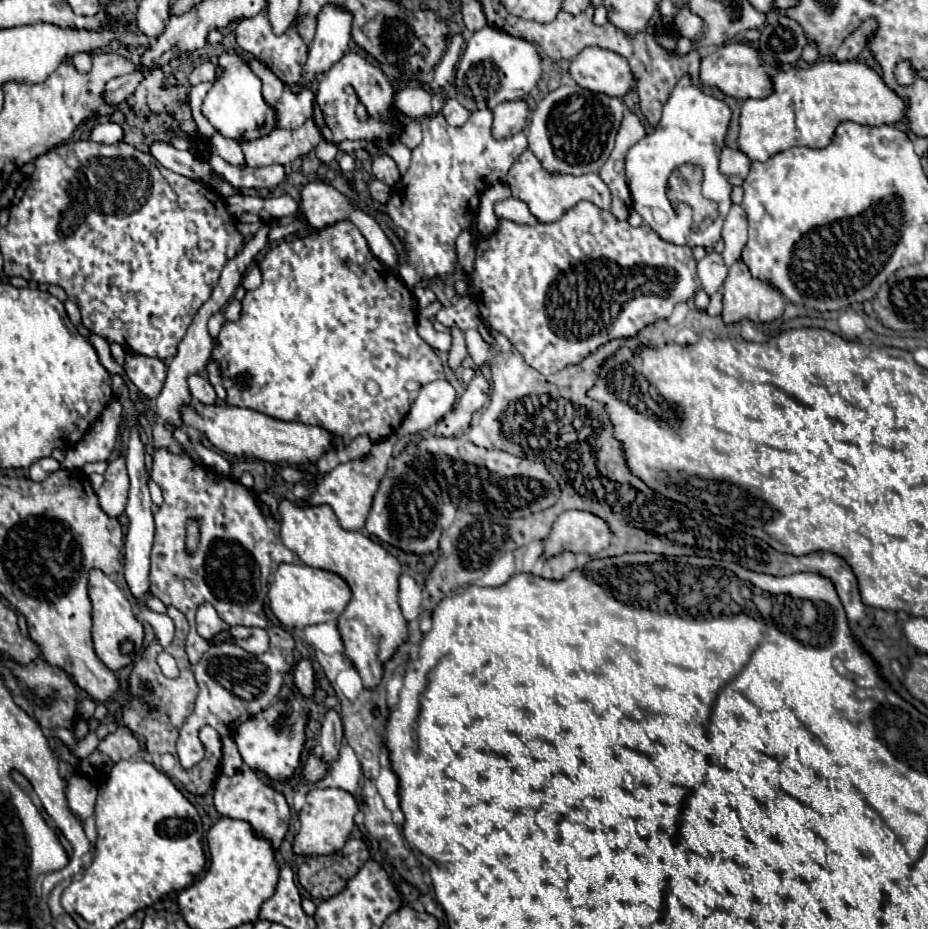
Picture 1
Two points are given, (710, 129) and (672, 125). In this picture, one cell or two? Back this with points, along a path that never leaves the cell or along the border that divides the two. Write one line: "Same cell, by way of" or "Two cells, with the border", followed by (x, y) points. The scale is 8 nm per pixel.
Same cell, by way of (706, 126)

